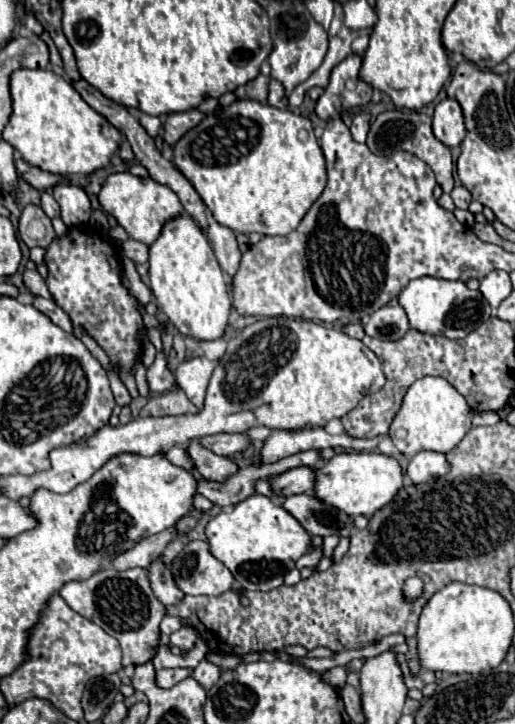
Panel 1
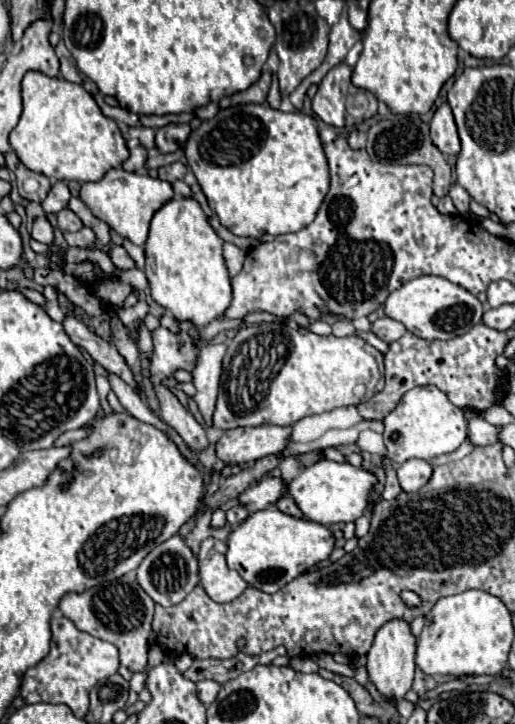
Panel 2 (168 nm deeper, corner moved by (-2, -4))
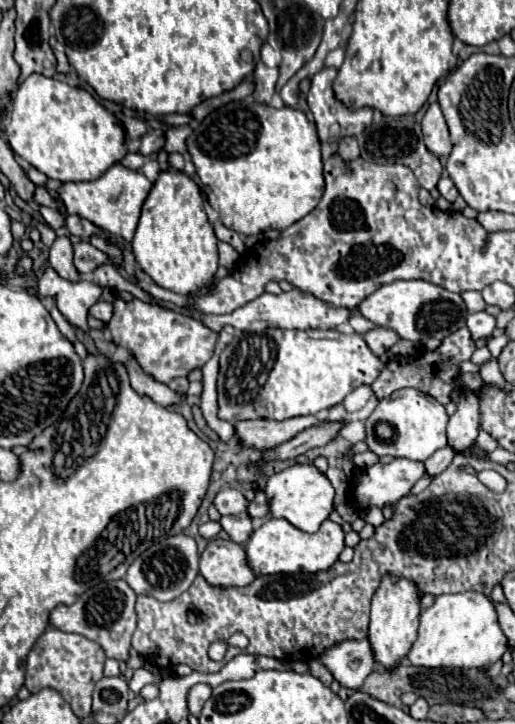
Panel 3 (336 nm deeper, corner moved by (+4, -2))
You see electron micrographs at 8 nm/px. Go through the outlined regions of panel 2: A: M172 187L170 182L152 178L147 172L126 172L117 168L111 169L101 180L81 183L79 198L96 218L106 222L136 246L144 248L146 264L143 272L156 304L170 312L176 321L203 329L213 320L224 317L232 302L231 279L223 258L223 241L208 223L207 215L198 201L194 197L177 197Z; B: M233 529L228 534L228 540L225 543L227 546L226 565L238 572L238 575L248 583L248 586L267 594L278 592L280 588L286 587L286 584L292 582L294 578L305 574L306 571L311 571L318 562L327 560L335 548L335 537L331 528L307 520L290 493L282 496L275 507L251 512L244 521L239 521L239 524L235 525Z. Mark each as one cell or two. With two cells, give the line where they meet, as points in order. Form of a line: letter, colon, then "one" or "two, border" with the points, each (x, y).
A: two, border (176, 197), (170, 199), (151, 218), (147, 238), (143, 246)
B: two, border (275, 507), (294, 517), (305, 519)

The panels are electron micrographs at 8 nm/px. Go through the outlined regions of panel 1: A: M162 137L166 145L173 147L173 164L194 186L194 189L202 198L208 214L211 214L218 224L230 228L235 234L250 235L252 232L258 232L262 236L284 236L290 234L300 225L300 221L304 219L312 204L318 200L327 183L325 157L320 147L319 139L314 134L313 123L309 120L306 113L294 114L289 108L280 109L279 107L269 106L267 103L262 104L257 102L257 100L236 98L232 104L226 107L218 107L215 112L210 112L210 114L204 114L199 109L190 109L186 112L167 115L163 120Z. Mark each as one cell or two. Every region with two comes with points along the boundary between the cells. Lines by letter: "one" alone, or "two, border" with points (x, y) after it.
A: two, border (205, 114), (189, 130), (173, 147)

